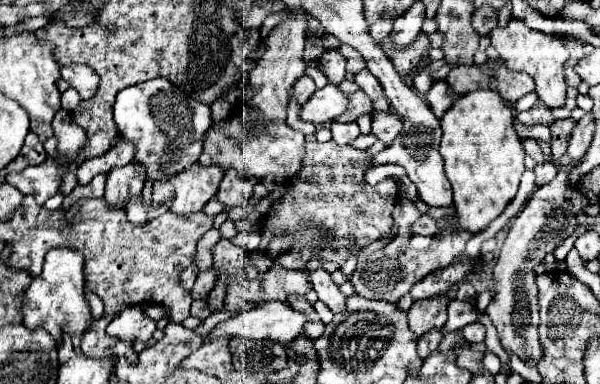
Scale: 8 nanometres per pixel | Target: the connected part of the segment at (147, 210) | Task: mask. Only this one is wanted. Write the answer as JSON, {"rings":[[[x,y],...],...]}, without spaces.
{"rings":[[[136,200],[136,202],[130,202],[128,208],[126,208],[126,216],[128,216],[128,222],[134,224],[134,226],[140,226],[140,224],[148,224],[150,220],[158,218],[160,214],[168,212],[168,202],[160,208],[154,208],[152,204],[144,204],[142,200]]]}

